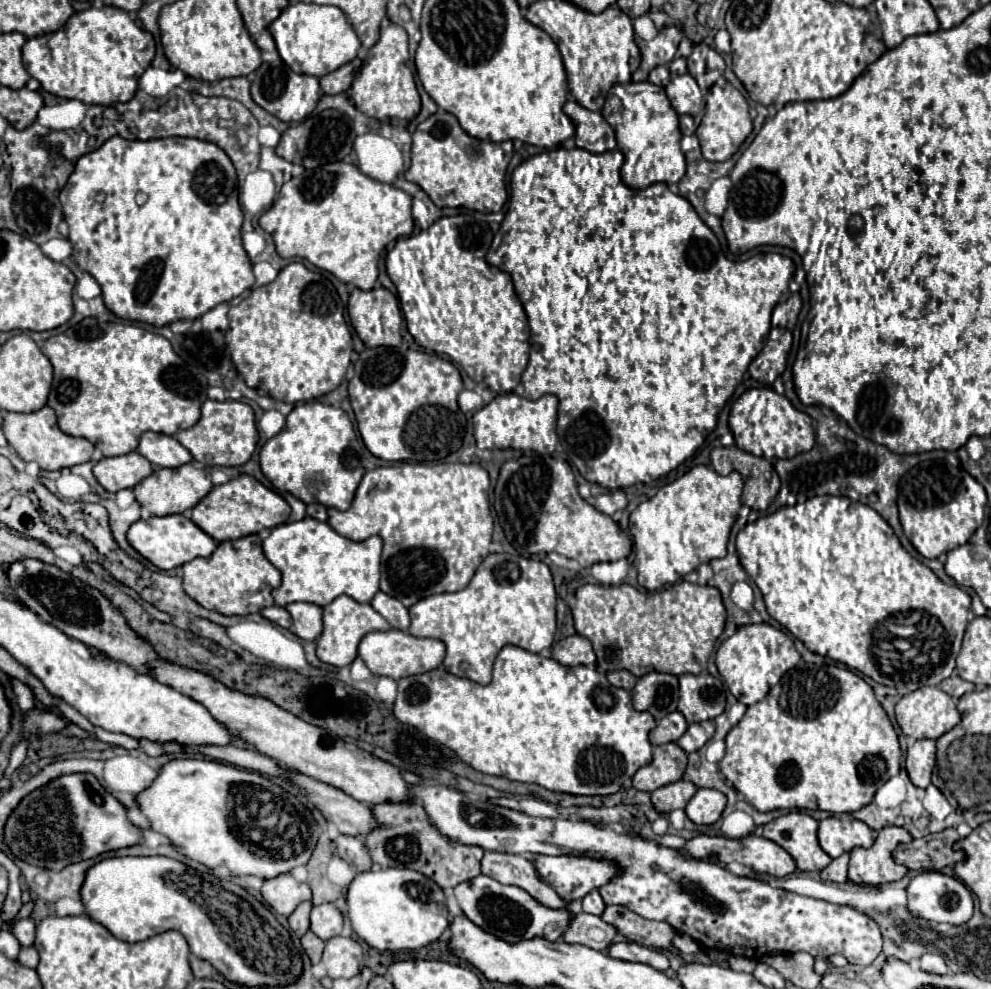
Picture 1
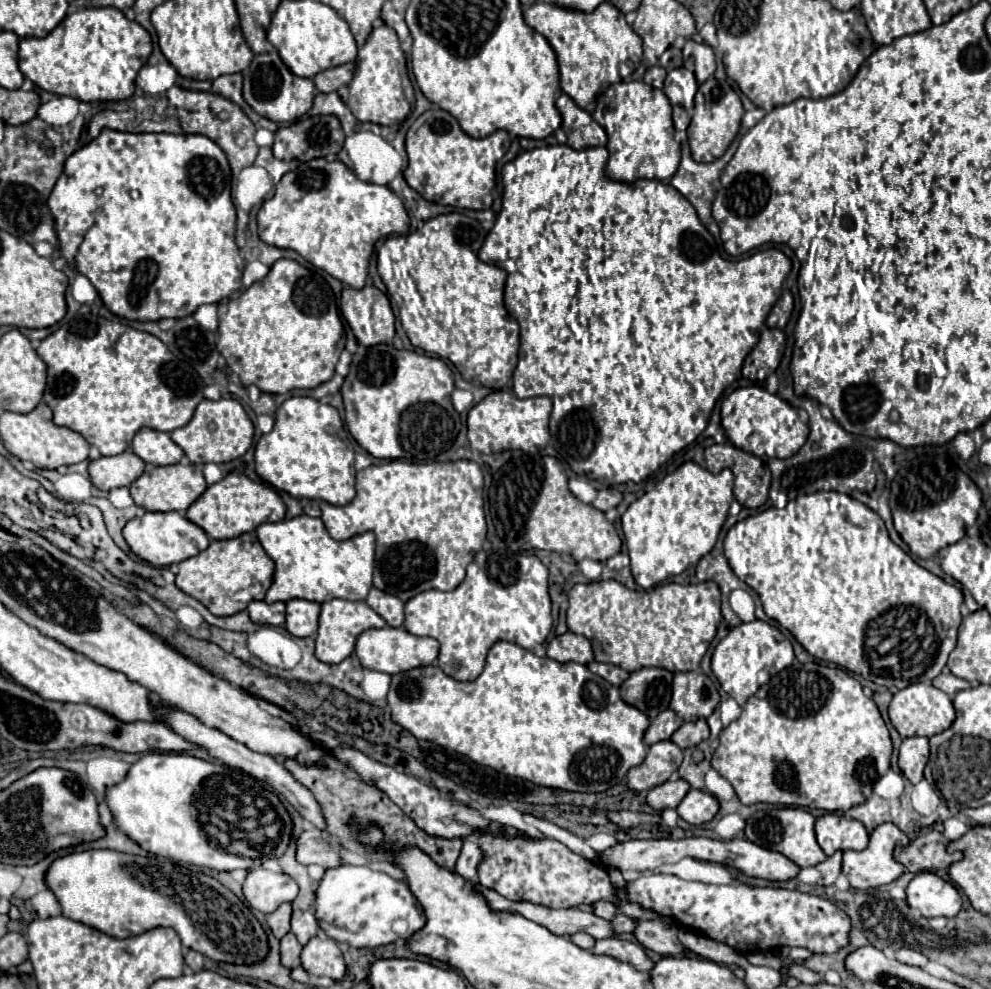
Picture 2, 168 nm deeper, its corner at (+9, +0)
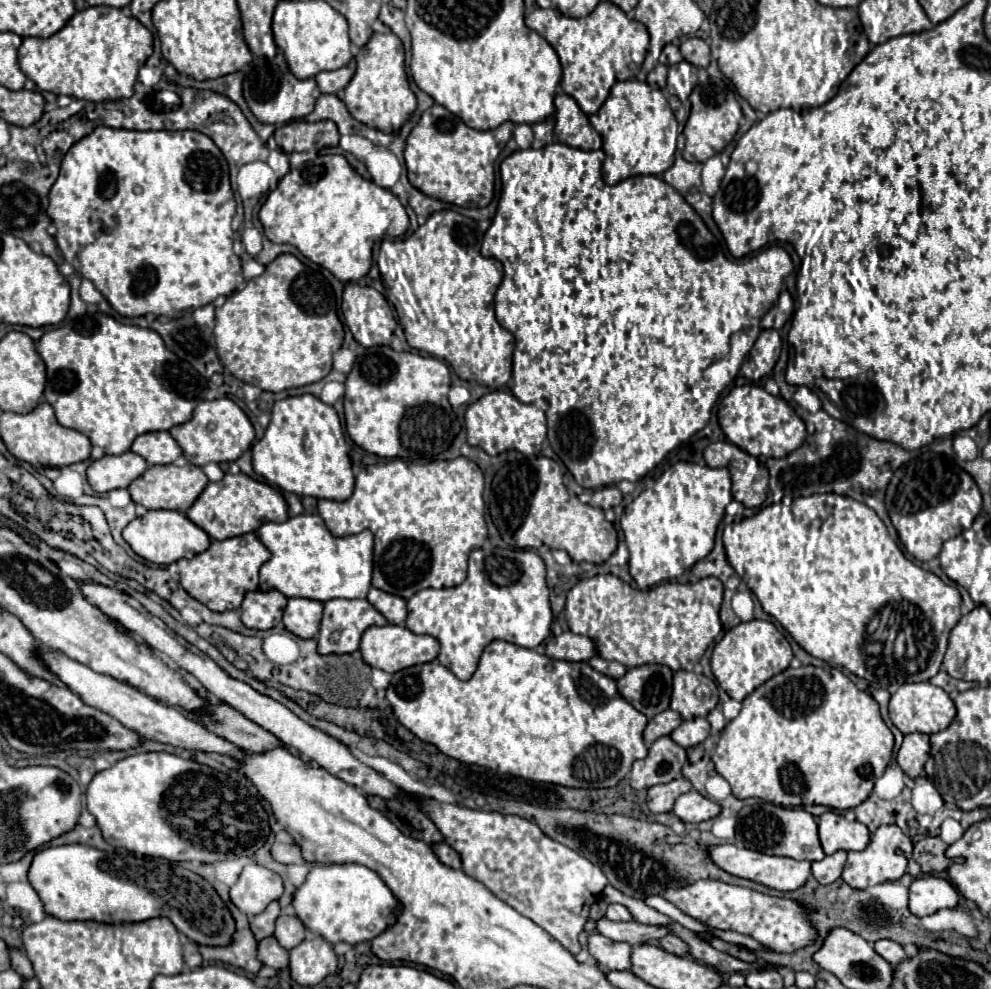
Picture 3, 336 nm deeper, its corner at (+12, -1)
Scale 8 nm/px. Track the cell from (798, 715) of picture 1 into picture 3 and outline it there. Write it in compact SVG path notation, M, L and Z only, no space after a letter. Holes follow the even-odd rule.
M802 665L774 675L744 699L740 715L724 727L712 763L738 799L758 797L782 807L826 805L844 811L860 805L870 795L874 781L882 777L892 757L892 749L894 737L870 693L860 691L836 667Z

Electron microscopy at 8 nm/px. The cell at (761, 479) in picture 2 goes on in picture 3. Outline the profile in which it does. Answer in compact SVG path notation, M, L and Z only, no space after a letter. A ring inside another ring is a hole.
M718 441L704 449L704 461L708 467L728 467L732 473L732 495L744 507L760 507L764 503L768 493L768 469L764 479L764 465L756 457L728 441Z

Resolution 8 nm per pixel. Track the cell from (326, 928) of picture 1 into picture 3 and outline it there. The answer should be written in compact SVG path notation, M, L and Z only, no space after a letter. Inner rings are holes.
M288 913L288 915L280 915L278 921L276 921L276 931L274 931L274 937L278 939L278 943L284 947L284 949L292 949L296 945L300 945L306 937L306 927L304 923L300 923L300 919L296 919L294 913Z

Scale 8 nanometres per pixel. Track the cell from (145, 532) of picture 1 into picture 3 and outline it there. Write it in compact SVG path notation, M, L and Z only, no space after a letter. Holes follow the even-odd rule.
M148 511L144 517L136 517L132 523L128 523L128 527L122 531L122 537L136 555L156 565L170 565L178 559L192 559L210 547L208 533L194 525L180 511Z

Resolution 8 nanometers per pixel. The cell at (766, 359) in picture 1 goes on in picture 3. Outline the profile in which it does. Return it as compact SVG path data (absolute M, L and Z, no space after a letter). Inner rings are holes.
M762 329L758 341L754 343L752 351L744 361L744 375L746 379L758 383L766 375L772 373L776 361L780 357L780 335L776 329Z

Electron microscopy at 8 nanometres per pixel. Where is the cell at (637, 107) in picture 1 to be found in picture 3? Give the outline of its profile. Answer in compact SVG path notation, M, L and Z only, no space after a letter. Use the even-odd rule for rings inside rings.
M618 81L598 113L590 115L592 127L600 133L604 145L604 181L616 185L634 175L660 175L674 163L678 123L660 89L652 89L640 81Z

